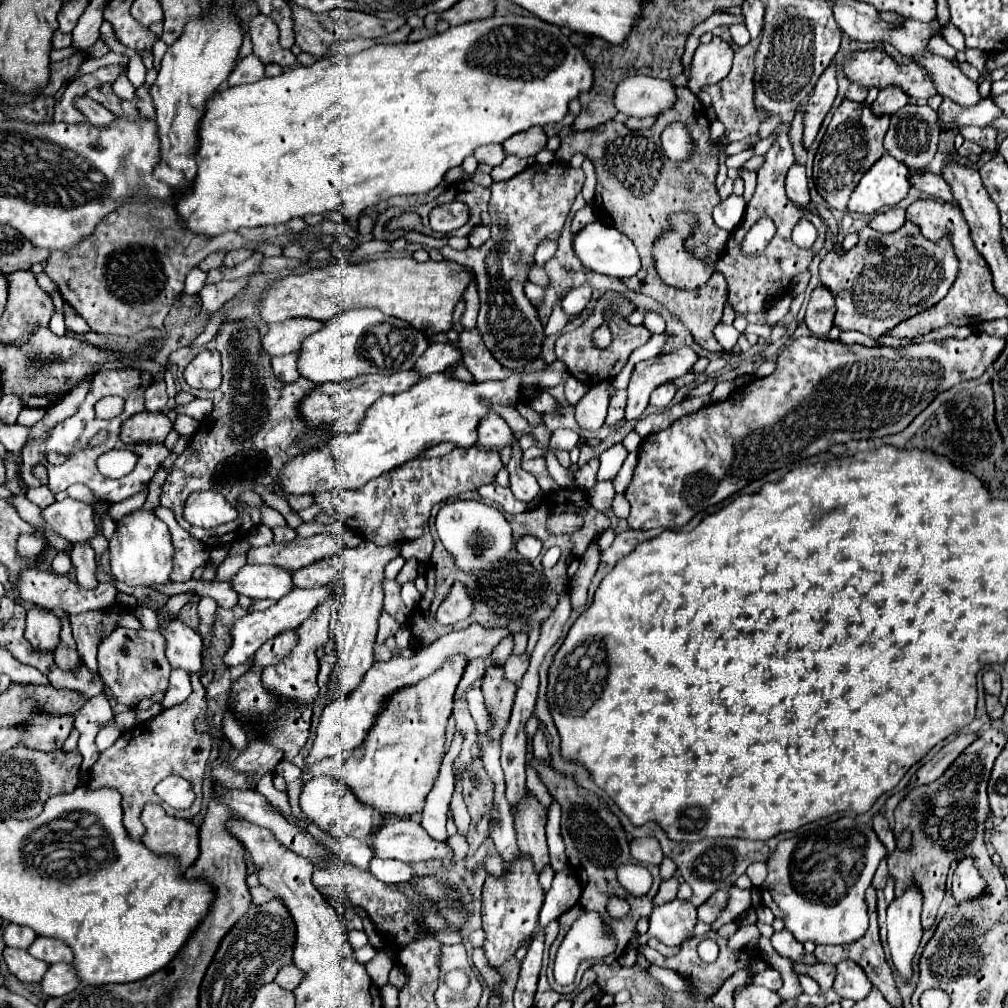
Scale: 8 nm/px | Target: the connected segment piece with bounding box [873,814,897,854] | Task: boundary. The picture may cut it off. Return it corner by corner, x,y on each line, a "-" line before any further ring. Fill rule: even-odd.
875,814
875,818
873,818
873,830
879,836
879,840
883,842
883,846
887,848
887,854
893,854
893,850
897,848
897,842
893,838
893,832
889,828
887,818
883,818
881,814

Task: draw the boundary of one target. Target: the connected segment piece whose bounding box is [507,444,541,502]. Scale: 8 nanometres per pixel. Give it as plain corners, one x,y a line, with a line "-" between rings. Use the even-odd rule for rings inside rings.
513,444
513,456
507,464
507,470
509,470
509,480
511,480
511,492
517,494
519,500
527,502
527,500
533,500
541,492
541,488
537,480
521,468
521,456
523,452
519,450
517,444

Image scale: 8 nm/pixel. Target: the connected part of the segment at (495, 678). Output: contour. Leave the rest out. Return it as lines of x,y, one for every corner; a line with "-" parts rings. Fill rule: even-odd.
489,666
487,672
485,672
481,688
483,688
487,708
489,708
489,716
491,716
491,728
487,730
487,736
491,740
499,740
501,734
503,734
503,728
509,722
517,686
505,680
503,668

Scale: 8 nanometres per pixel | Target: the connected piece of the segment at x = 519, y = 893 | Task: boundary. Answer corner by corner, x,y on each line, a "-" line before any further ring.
519,854
509,866
503,870
501,876
489,874
483,886
483,930
487,934
485,940
485,956
489,966
499,968
503,966
509,958
515,956
517,948
535,934
537,930
537,920
539,920
539,910
543,904
543,888
539,884
539,874
531,866
531,858
523,858

